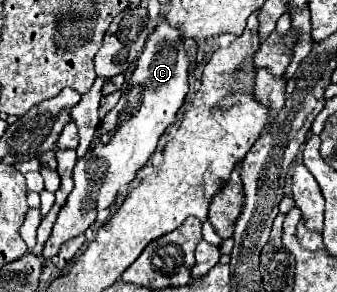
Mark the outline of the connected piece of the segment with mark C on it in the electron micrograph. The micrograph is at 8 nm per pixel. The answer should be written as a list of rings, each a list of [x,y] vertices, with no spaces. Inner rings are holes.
[[[157,24],[147,38],[145,50],[127,82],[127,88],[117,106],[99,122],[95,138],[83,160],[75,164],[75,188],[71,190],[65,206],[61,208],[53,232],[43,248],[43,258],[53,258],[61,244],[69,238],[83,234],[97,218],[97,212],[109,208],[121,186],[127,186],[139,168],[147,164],[157,148],[161,134],[175,120],[177,110],[189,92],[189,56],[183,46],[181,30],[169,24]],[[127,116],[127,118],[123,118]]]

